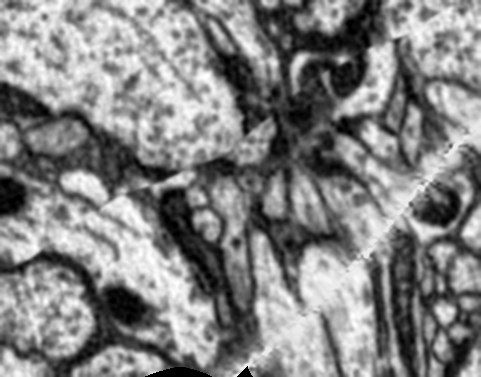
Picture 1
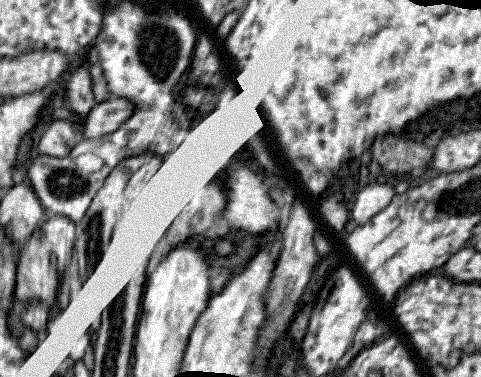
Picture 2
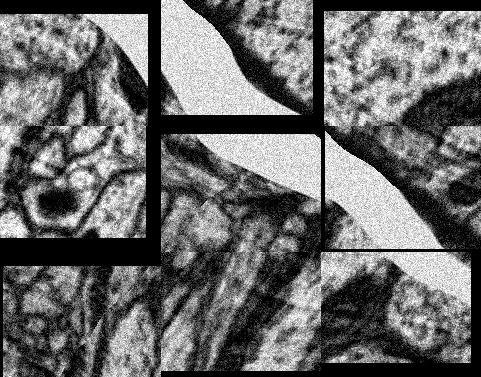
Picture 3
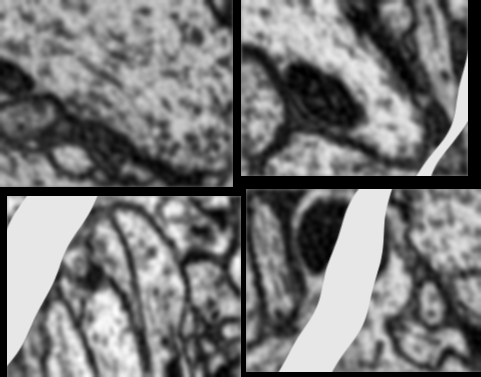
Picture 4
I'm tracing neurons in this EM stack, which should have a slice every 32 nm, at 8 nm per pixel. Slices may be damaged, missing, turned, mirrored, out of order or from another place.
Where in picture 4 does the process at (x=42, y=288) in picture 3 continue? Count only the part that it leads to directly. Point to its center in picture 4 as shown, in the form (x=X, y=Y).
(x=217, y=300)

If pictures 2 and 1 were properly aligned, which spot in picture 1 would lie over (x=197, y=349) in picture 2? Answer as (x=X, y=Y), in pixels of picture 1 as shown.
(x=314, y=330)

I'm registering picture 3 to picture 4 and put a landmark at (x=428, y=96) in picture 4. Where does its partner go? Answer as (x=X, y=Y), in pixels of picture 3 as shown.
(x=239, y=333)

